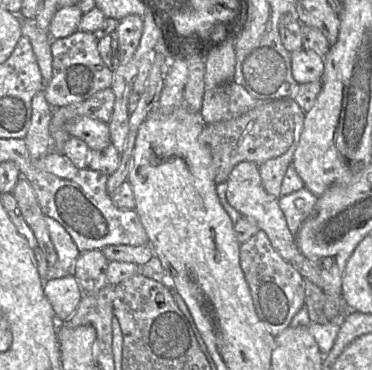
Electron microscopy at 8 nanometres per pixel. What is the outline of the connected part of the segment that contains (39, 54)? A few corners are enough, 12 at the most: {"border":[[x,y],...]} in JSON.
{"border":[[23,17],[44,83],[53,76],[52,39],[34,19]]}

